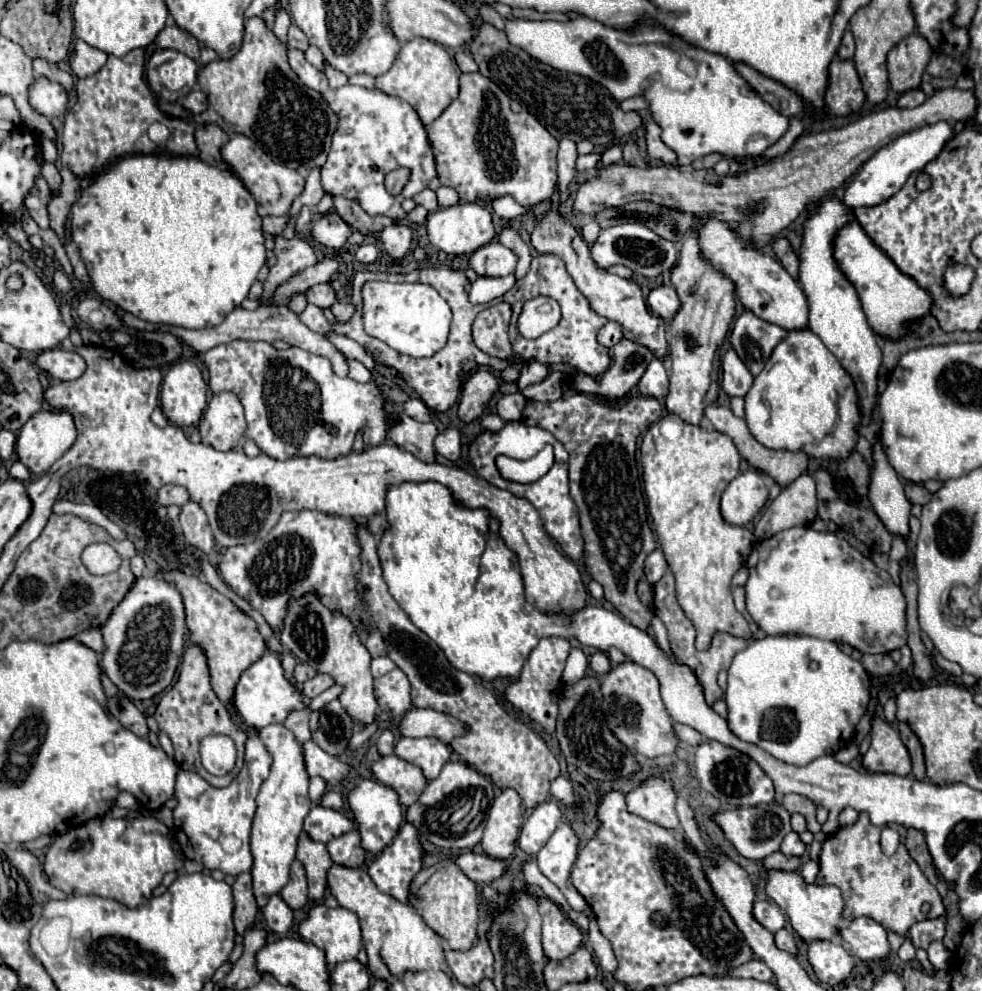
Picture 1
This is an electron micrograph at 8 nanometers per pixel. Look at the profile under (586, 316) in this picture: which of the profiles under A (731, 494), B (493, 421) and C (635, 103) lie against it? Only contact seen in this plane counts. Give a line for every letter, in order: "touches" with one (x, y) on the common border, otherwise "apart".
A: apart
B: apart
C: apart

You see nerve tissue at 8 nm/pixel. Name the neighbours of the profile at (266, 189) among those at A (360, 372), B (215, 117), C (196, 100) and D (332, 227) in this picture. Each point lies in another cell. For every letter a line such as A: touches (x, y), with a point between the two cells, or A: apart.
A: apart
B: touches (266, 151)
C: apart
D: apart

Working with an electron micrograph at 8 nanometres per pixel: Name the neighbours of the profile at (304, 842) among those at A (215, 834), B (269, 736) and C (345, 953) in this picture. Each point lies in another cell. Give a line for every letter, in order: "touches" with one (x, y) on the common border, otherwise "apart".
A: apart
B: touches (297, 844)
C: touches (315, 902)

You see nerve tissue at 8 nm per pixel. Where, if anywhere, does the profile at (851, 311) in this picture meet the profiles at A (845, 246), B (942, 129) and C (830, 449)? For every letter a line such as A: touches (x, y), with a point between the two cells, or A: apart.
A: touches (859, 301)
B: touches (846, 205)
C: touches (841, 365)

